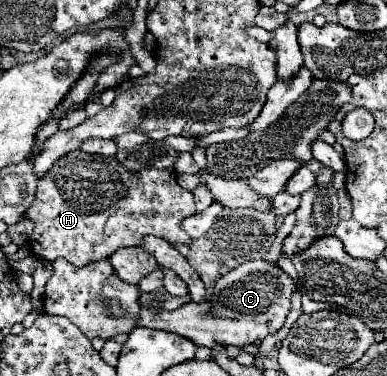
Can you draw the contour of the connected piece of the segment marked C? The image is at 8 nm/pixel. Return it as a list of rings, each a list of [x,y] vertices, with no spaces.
[[[263,259],[247,261],[227,275],[225,299],[213,299],[213,303],[205,301],[201,305],[187,303],[175,311],[167,311],[163,319],[157,315],[149,315],[149,309],[141,307],[137,327],[173,331],[181,337],[193,339],[195,345],[209,349],[215,345],[245,347],[257,339],[265,339],[267,335],[283,327],[285,317],[291,309],[291,295],[293,281],[283,269],[279,269],[277,265],[269,265]]]

